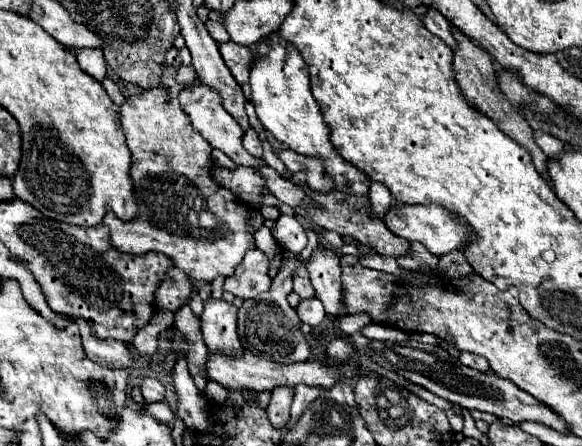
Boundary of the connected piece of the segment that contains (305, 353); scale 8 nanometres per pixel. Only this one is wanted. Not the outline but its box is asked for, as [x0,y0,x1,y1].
[238,260,310,364]

